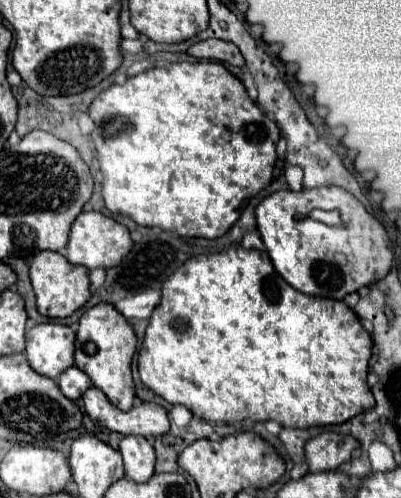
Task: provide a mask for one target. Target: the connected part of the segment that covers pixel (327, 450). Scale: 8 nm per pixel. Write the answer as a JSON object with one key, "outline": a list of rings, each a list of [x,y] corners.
{"outline":[[[323,432],[305,442],[305,462],[309,472],[327,472],[337,470],[347,462],[353,450],[359,448],[357,440],[337,432]]]}

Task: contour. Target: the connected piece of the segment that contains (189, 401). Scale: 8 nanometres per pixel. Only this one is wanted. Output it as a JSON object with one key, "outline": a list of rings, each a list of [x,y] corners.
{"outline":[[[243,246],[227,248],[223,252],[215,254],[203,254],[203,256],[193,256],[185,260],[175,274],[167,276],[161,286],[161,302],[153,310],[149,318],[149,326],[145,330],[145,340],[143,348],[139,350],[137,356],[137,368],[141,382],[165,398],[169,404],[181,404],[193,412],[195,418],[209,420],[209,422],[233,422],[235,418],[253,418],[253,420],[275,420],[281,426],[289,428],[311,428],[311,426],[333,426],[333,424],[343,424],[345,420],[371,410],[375,406],[375,400],[371,396],[371,390],[367,386],[367,364],[371,358],[371,336],[363,330],[357,314],[341,300],[333,298],[315,298],[301,294],[299,290],[293,290],[273,268],[267,252],[261,250],[245,250]]]}

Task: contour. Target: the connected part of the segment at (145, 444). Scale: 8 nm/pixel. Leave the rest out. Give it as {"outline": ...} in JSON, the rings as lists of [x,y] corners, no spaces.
{"outline":[[[125,436],[119,444],[123,456],[125,478],[133,482],[147,482],[155,468],[155,450],[143,436]]]}

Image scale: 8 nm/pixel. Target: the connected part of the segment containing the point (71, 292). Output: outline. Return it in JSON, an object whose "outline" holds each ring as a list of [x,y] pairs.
{"outline":[[[37,252],[33,262],[29,264],[29,278],[37,298],[37,310],[49,318],[65,318],[71,316],[77,308],[81,308],[91,292],[89,292],[89,278],[85,266],[73,266],[67,258],[59,252]]]}

